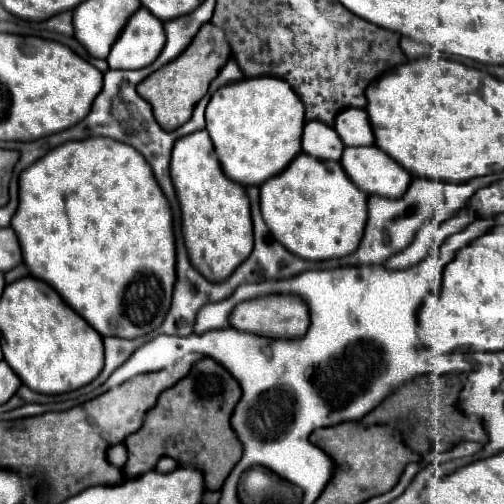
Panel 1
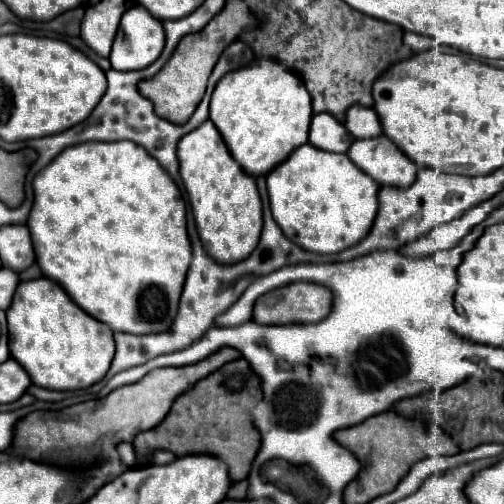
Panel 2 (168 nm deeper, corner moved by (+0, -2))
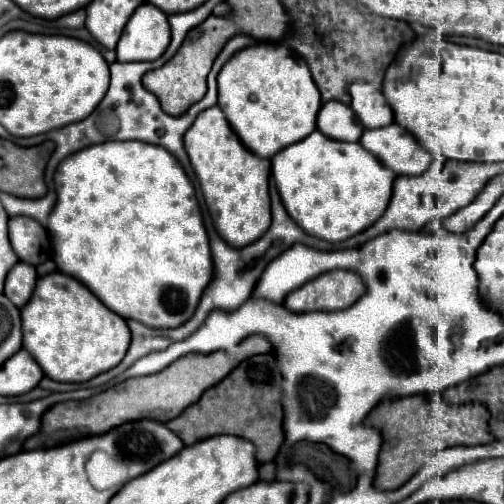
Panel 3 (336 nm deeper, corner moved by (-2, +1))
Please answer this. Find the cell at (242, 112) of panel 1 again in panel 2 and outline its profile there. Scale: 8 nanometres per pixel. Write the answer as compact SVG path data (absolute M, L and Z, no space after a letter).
M262 58L262 60L252 60L250 64L238 70L232 70L218 80L212 94L212 102L210 102L210 120L220 130L234 160L248 174L260 176L272 170L278 162L282 162L294 148L308 142L308 128L312 120L312 100L304 82L292 70L288 70L286 66L282 66L272 58Z

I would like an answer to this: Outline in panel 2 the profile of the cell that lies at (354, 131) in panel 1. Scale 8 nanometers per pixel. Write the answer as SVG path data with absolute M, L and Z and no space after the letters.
M354 104L346 112L346 128L358 140L374 138L374 136L382 134L382 124L380 124L380 118L378 118L376 110L360 106L360 104Z

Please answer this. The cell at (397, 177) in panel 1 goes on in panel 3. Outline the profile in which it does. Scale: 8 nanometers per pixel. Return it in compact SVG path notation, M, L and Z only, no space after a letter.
M396 123L372 131L366 129L360 145L396 175L420 175L432 163L432 155Z

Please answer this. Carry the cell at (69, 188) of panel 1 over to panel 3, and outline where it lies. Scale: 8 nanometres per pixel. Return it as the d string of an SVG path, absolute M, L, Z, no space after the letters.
M104 141L68 155L54 173L56 205L48 233L58 271L84 283L110 311L146 327L180 327L196 311L208 279L212 257L194 187L174 155L144 141Z

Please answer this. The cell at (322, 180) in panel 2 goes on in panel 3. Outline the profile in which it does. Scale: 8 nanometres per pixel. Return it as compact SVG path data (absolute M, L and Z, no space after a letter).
M314 131L272 157L272 177L292 221L308 235L336 243L362 233L386 211L396 175L380 167L360 143L340 143Z

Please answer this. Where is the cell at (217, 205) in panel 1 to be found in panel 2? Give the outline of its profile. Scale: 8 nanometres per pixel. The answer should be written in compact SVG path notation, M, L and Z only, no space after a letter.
M206 120L178 142L178 160L204 250L220 264L236 264L248 258L264 224L256 178L238 166L212 120Z

